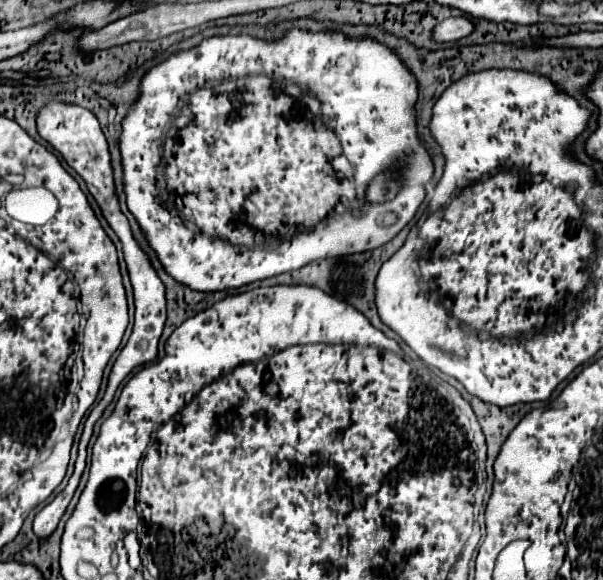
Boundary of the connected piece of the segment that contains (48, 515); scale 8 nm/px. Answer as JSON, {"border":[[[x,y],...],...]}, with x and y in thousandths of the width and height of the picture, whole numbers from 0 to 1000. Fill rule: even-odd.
{"border":[[[128,805],[124,816],[121,816],[121,822],[114,826],[111,840],[108,840],[81,871],[75,871],[75,874],[58,888],[58,895],[55,895],[55,916],[58,916],[58,922],[65,922],[65,929],[78,929],[78,922],[85,922],[85,919],[95,912],[95,902],[98,902],[98,895],[104,891],[104,884],[108,884],[108,878],[111,878],[121,850],[124,850],[124,843],[128,843],[128,836],[131,836],[134,812],[138,812],[138,809]]]}

